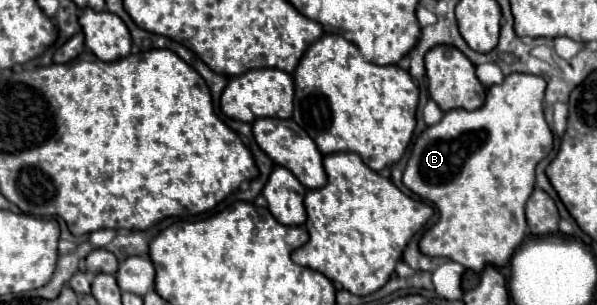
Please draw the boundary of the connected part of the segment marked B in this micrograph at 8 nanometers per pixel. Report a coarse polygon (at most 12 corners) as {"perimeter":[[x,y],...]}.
{"perimeter":[[510,73],[416,137],[418,247],[480,273],[526,233],[546,81]]}

